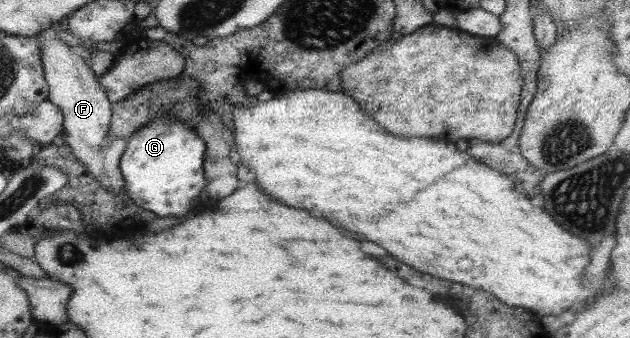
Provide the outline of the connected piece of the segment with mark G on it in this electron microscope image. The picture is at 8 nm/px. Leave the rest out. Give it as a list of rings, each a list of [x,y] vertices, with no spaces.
[[[156,117],[124,139],[126,148],[120,157],[119,168],[125,181],[125,196],[132,203],[138,208],[154,212],[156,216],[185,216],[194,206],[198,206],[198,195],[205,186],[203,178],[205,150],[202,139],[194,133],[189,123],[170,117]]]

